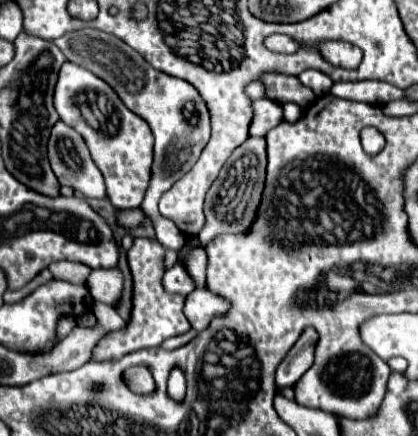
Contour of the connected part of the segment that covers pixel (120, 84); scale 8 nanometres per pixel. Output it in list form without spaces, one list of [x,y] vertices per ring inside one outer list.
[[[83,28],[79,32],[57,38],[55,46],[65,54],[69,62],[79,64],[95,76],[99,76],[101,80],[105,80],[119,94],[123,104],[151,126],[151,132],[155,136],[153,166],[141,210],[151,218],[153,226],[157,226],[157,240],[163,246],[171,250],[181,248],[185,244],[181,230],[175,226],[173,220],[161,216],[161,212],[157,210],[157,202],[163,192],[167,192],[181,176],[185,176],[193,168],[209,140],[209,112],[205,108],[205,102],[189,82],[155,70],[149,62],[143,60],[143,56],[139,56],[131,46],[127,46],[113,34]]]

